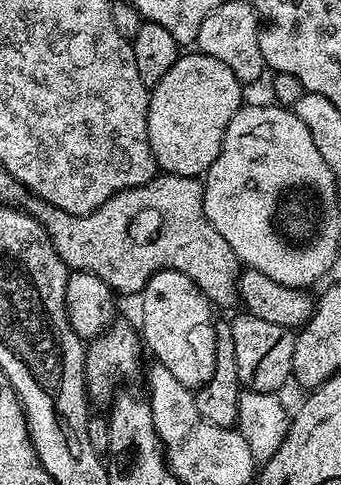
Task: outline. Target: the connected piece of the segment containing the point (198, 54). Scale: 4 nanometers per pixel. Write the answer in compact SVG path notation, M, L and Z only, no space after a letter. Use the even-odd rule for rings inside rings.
M198 50L184 51L169 66L165 78L157 82L147 97L147 129L149 130L149 146L155 155L156 165L164 173L172 176L202 177L217 162L217 154L221 154L221 146L225 138L225 130L229 122L244 107L244 85L235 77L233 70L225 66L225 62L217 62L209 54Z

